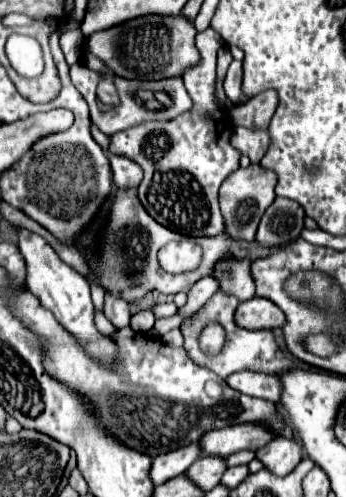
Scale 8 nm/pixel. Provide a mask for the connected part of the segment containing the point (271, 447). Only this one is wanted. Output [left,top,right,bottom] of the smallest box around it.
[255,438,303,476]

